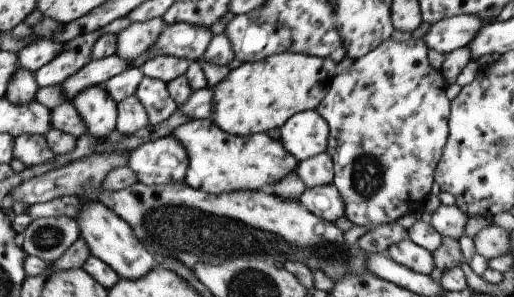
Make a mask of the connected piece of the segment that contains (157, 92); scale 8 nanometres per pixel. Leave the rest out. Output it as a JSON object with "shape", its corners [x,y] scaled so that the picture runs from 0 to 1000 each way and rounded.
{"shape":[[[278,256],[261,323],[280,357],[292,421],[315,414],[319,401],[331,394],[344,370],[342,347],[321,296],[321,279],[305,266]]]}

